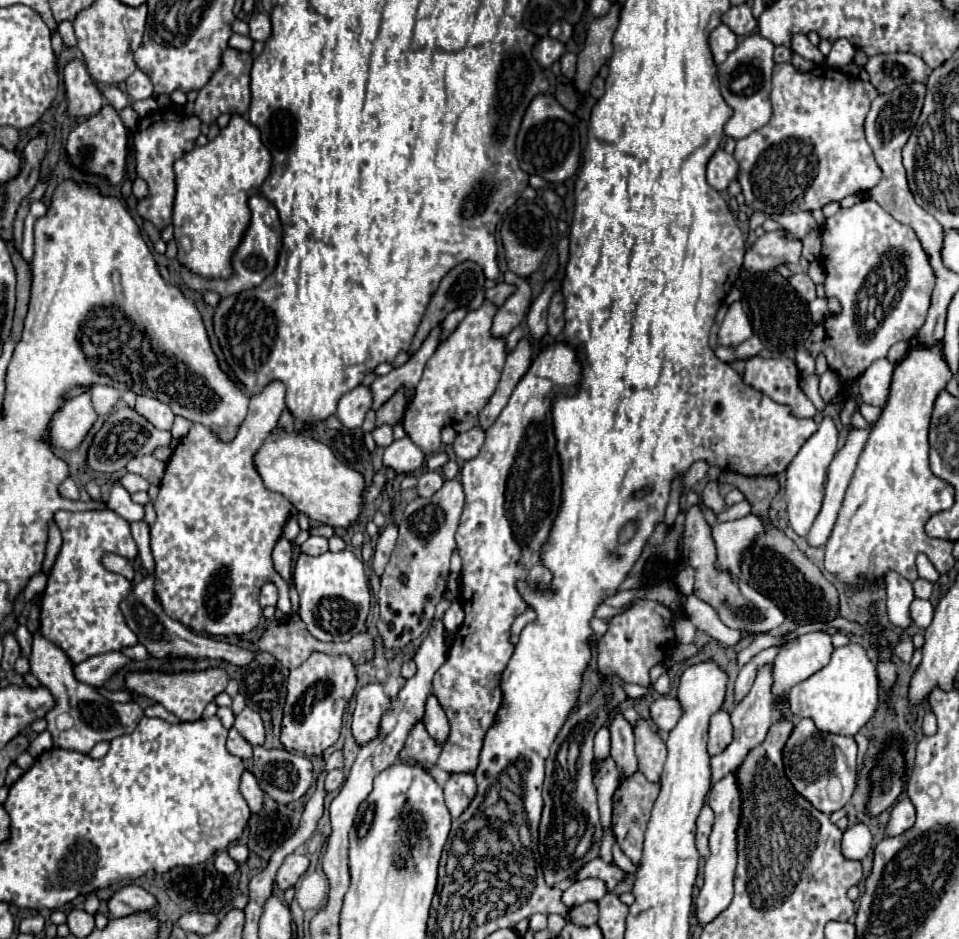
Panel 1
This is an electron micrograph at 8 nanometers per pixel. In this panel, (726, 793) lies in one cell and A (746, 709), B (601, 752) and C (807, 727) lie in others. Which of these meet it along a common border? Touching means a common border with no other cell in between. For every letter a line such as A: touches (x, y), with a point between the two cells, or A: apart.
A: touches (723, 776)
B: apart
C: apart

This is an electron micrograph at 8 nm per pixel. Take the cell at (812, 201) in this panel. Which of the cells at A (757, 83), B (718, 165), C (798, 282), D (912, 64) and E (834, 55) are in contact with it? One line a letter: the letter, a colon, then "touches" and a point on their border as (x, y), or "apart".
A: touches (771, 107)
B: touches (737, 163)
C: apart
D: touches (874, 87)
E: touches (834, 68)

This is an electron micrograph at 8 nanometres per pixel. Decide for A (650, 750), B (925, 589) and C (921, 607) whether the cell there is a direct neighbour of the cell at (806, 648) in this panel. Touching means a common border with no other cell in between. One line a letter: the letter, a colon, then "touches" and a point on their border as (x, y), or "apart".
A: apart
B: apart
C: apart

